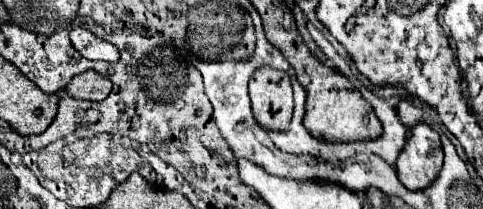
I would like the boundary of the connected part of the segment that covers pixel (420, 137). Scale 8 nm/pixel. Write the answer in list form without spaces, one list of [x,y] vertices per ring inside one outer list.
[[[418,124],[408,132],[404,150],[398,156],[396,172],[402,186],[410,192],[418,192],[430,186],[442,170],[444,154],[440,136],[426,124]]]

